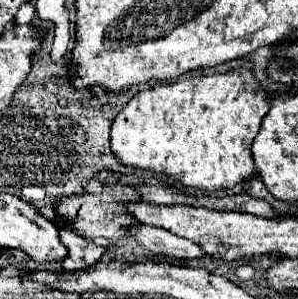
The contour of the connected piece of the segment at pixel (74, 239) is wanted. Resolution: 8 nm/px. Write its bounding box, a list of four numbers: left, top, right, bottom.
[60,227,106,271]

